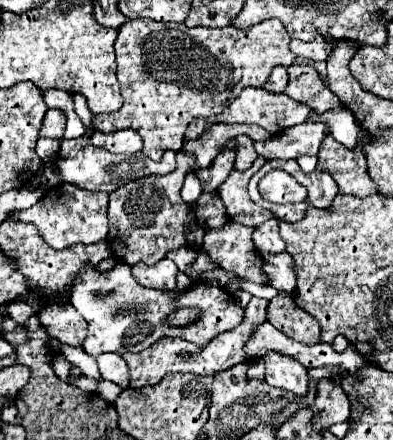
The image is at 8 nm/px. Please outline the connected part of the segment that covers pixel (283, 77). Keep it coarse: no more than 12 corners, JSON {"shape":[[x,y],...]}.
{"shape":[[275,67],[263,89],[283,93],[287,67]]}

